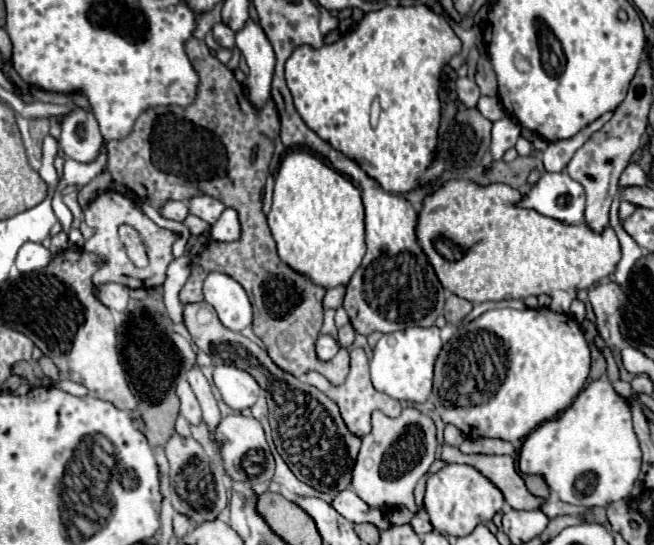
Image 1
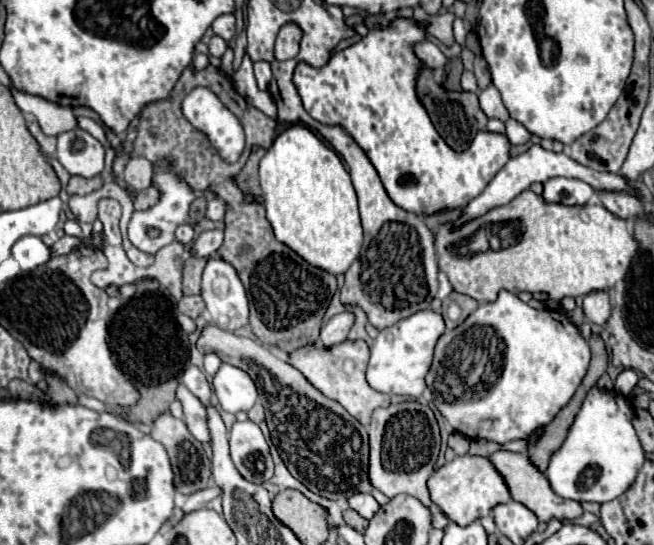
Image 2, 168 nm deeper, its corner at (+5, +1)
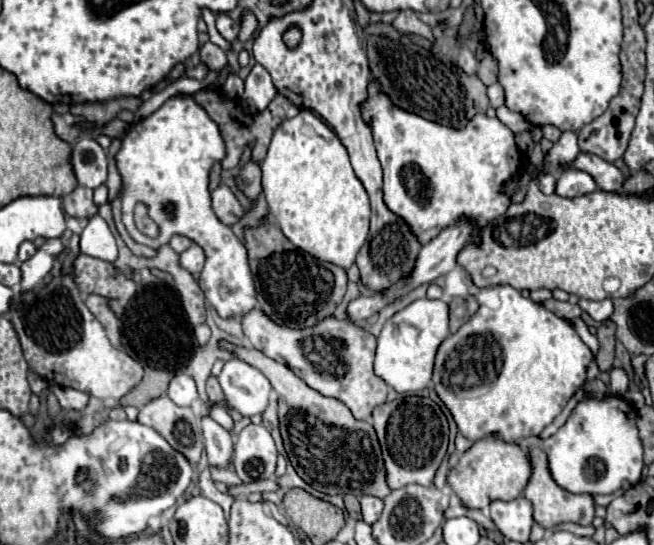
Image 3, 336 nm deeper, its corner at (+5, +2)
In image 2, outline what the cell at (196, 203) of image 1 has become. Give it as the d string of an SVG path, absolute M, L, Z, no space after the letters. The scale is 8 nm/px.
M211 199L207 205L207 219L221 221L225 217L225 203L219 199Z

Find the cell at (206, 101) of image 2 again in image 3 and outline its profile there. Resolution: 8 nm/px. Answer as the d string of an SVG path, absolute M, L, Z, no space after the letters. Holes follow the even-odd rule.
M175 96L175 98L169 98L149 118L141 120L137 124L131 124L127 134L121 138L121 150L117 154L117 168L121 172L121 180L123 180L123 188L125 188L125 194L123 194L123 224L125 224L127 232L131 234L131 238L135 242L151 246L155 250L169 244L173 234L183 234L183 236L191 238L207 254L205 268L199 276L199 286L201 286L207 302L217 310L217 314L221 318L235 318L235 316L241 318L243 314L247 314L255 308L255 286L253 286L251 272L249 272L247 250L245 250L243 242L233 234L233 230L217 220L217 216L211 210L211 196L209 196L209 190L207 190L209 170L211 170L213 162L221 162L225 158L225 154L227 154L227 146L225 146L225 140L221 136L219 124L193 98ZM139 202L147 206L149 216L159 226L159 238L155 238L155 240L147 238L145 234L141 234L135 228L133 208Z

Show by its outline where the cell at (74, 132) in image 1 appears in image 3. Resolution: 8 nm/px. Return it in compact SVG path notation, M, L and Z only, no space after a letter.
M87 134L79 136L71 144L71 166L81 186L97 188L107 180L105 150Z

